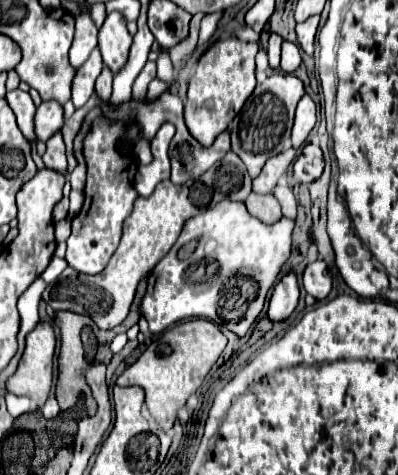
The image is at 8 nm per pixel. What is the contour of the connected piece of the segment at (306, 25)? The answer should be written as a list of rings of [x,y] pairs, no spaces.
[[[311,16],[305,22],[297,24],[297,40],[299,46],[311,56],[313,54],[313,42],[315,42],[315,32],[319,26],[319,16]]]

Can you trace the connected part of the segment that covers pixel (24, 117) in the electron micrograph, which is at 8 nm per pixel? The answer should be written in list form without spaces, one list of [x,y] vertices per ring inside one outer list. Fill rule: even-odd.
[[[13,90],[13,92],[7,92],[5,100],[9,102],[9,106],[13,108],[15,116],[17,116],[17,124],[23,132],[23,136],[27,140],[35,140],[35,134],[33,134],[33,116],[35,116],[35,104],[29,96],[29,92],[23,92],[23,90]]]

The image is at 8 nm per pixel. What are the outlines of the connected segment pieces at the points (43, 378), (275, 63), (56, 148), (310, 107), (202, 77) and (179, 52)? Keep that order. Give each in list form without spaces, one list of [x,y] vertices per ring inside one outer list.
[[[39,322],[25,340],[25,352],[17,372],[7,380],[7,390],[15,396],[29,396],[37,406],[43,406],[53,386],[53,354],[55,332],[51,324]]]
[[[271,34],[267,46],[267,56],[269,60],[269,66],[271,68],[279,68],[280,66],[280,56],[281,56],[281,36],[277,34]]]
[[[55,132],[55,136],[51,136],[47,140],[47,150],[43,154],[43,162],[47,168],[55,168],[57,172],[67,174],[67,158],[65,158],[65,144],[61,138],[61,132]]]
[[[305,94],[299,104],[297,104],[297,112],[295,112],[295,124],[293,124],[293,132],[291,132],[291,140],[293,140],[293,148],[299,148],[305,144],[309,132],[313,130],[317,122],[317,108],[315,102],[311,100],[309,94]]]
[[[239,38],[221,40],[205,50],[197,62],[197,70],[189,82],[185,102],[185,122],[189,132],[203,144],[211,146],[213,140],[227,128],[227,124],[243,108],[245,100],[255,88],[255,54],[257,44],[241,42]]]
[[[197,14],[191,18],[191,24],[189,24],[189,36],[183,40],[183,42],[179,42],[179,44],[175,44],[171,50],[169,50],[169,56],[171,56],[171,62],[179,68],[183,62],[185,62],[185,58],[195,50],[195,46],[197,46],[197,36],[199,36],[199,22],[201,22],[201,18],[197,18]]]

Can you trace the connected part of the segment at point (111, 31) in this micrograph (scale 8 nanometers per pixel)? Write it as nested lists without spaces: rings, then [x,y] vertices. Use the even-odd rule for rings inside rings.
[[[109,12],[99,28],[99,50],[105,66],[115,74],[127,62],[127,52],[133,38],[127,30],[127,22],[121,12]]]

